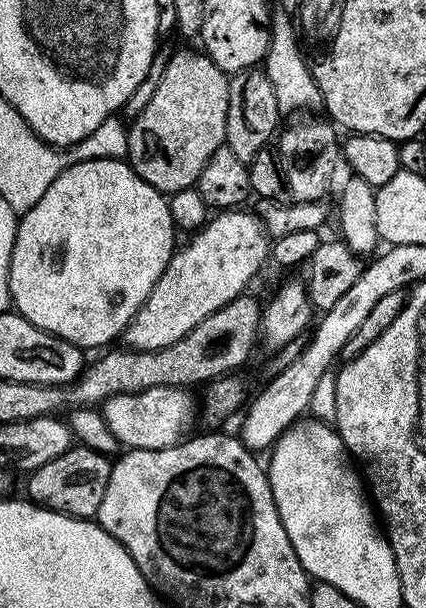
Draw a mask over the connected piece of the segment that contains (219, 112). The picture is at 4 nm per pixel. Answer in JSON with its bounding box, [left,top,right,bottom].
[128,50,230,196]

